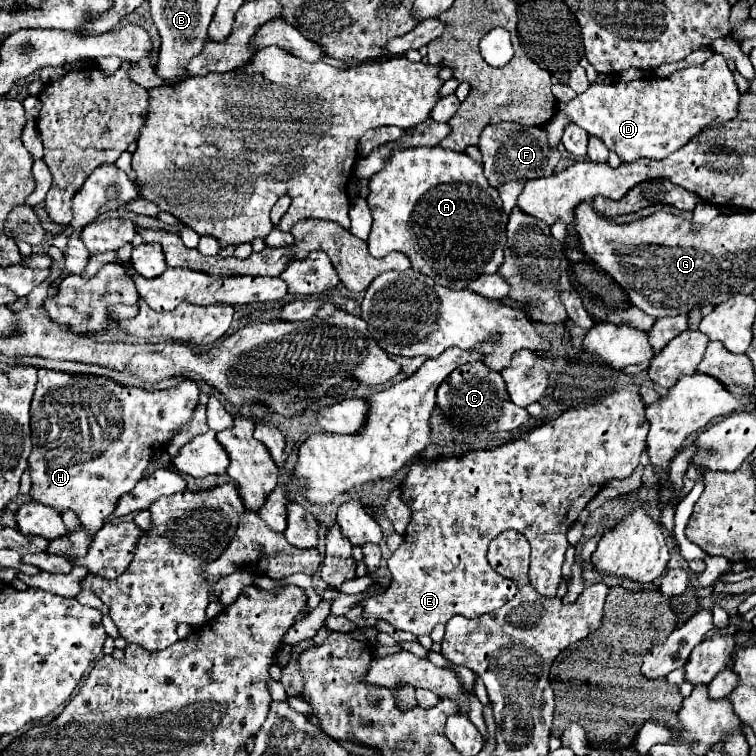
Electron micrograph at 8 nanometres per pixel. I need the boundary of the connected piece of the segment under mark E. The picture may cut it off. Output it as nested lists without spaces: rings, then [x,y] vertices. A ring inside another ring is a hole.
[[[636,383],[624,385],[624,389],[594,405],[568,409],[550,423],[528,431],[524,439],[520,437],[494,449],[466,451],[460,455],[438,457],[434,461],[420,459],[408,465],[400,483],[400,499],[412,511],[412,519],[406,527],[404,543],[388,559],[392,585],[384,593],[362,603],[364,627],[376,627],[382,619],[394,629],[422,637],[430,635],[438,623],[446,625],[454,615],[476,619],[508,603],[518,593],[516,583],[496,573],[486,561],[490,541],[508,529],[520,531],[530,543],[530,585],[540,595],[554,597],[562,577],[564,553],[568,549],[568,529],[606,483],[630,477],[640,463],[648,435],[648,421],[644,421],[644,403],[638,397],[638,389],[640,385]]]

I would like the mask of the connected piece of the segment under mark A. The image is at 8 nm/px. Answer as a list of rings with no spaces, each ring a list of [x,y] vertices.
[[[412,147],[412,149],[398,149],[396,153],[392,153],[384,165],[384,169],[376,175],[372,175],[370,183],[368,183],[368,207],[370,207],[370,213],[372,213],[372,231],[370,231],[370,237],[368,237],[368,251],[372,257],[384,257],[392,251],[400,251],[404,253],[410,263],[412,263],[412,269],[432,277],[438,285],[442,287],[448,287],[448,289],[466,289],[466,285],[470,281],[474,281],[476,277],[484,275],[484,273],[498,273],[502,261],[504,261],[504,233],[506,233],[506,223],[508,223],[508,215],[502,211],[502,201],[496,193],[494,187],[488,185],[486,177],[484,177],[484,169],[480,163],[472,161],[466,153],[458,153],[458,151],[452,151],[452,149],[444,149],[444,147]]]

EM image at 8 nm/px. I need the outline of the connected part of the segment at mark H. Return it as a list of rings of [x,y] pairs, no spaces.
[[[38,371],[38,383],[30,407],[32,427],[32,453],[30,453],[30,496],[58,513],[66,509],[74,511],[90,537],[104,525],[104,517],[112,513],[120,495],[132,491],[148,467],[152,453],[166,443],[176,429],[192,419],[192,411],[198,405],[198,387],[192,381],[180,381],[168,391],[144,391],[134,387],[122,387],[104,377],[68,375],[60,371]]]

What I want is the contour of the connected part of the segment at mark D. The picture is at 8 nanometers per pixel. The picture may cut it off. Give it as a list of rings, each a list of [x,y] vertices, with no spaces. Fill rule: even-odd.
[[[714,53],[704,65],[676,71],[668,79],[650,77],[610,85],[594,83],[586,93],[566,103],[562,113],[588,135],[598,137],[622,163],[632,163],[638,159],[668,157],[702,131],[734,119],[738,115],[738,103],[740,93],[734,75],[724,67],[724,57]]]

